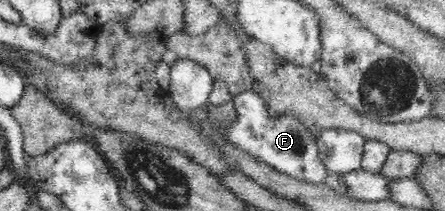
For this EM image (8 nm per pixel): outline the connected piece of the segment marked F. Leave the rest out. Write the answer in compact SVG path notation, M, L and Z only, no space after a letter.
M253 90L237 94L235 105L235 122L231 126L222 126L219 133L230 143L249 153L262 163L297 179L308 183L326 181L329 171L320 159L316 137L292 114L274 116L269 113L263 98Z

